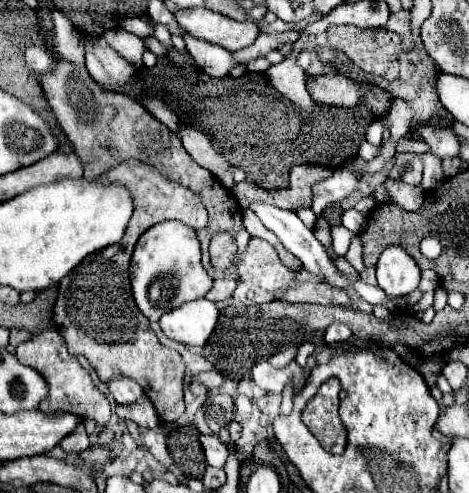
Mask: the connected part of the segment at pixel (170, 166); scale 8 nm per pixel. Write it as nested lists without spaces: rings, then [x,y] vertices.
[[[59,61],[55,69],[47,75],[41,77],[41,85],[45,91],[45,97],[55,113],[55,119],[59,121],[61,129],[69,137],[77,157],[83,163],[83,177],[85,179],[95,179],[101,173],[107,173],[109,169],[117,167],[125,159],[141,159],[143,163],[155,167],[161,171],[161,175],[169,177],[175,183],[181,183],[189,187],[191,191],[197,191],[201,201],[205,203],[209,211],[209,223],[201,231],[197,231],[197,237],[201,241],[201,251],[203,251],[203,267],[211,277],[217,277],[217,273],[211,267],[209,261],[209,241],[217,231],[229,231],[233,239],[239,245],[239,257],[245,253],[245,247],[251,239],[247,233],[243,221],[241,221],[241,211],[237,201],[233,199],[231,193],[203,167],[199,167],[189,153],[183,149],[181,141],[171,133],[161,121],[157,121],[143,105],[137,101],[129,99],[123,93],[113,93],[103,89],[99,83],[95,83],[87,69],[77,69],[67,61]]]

